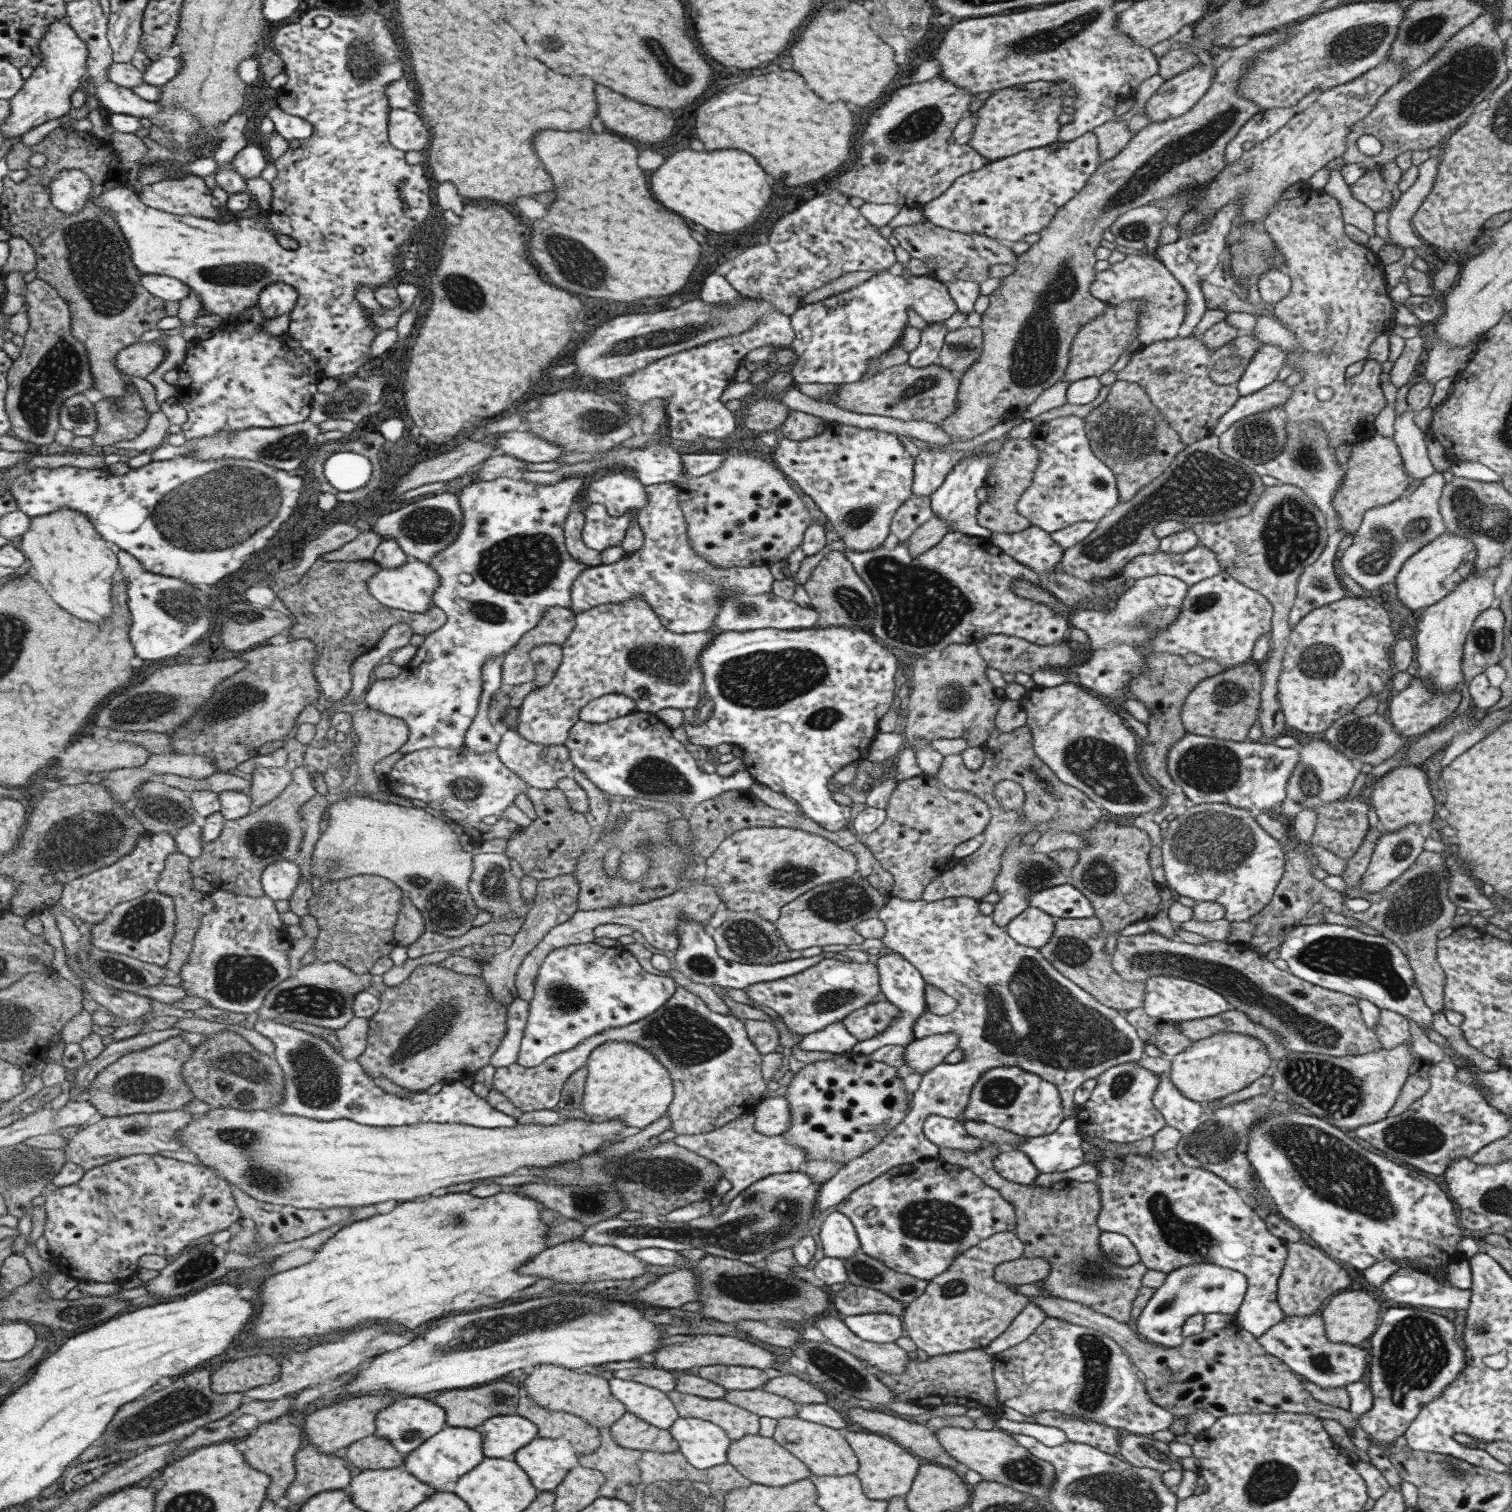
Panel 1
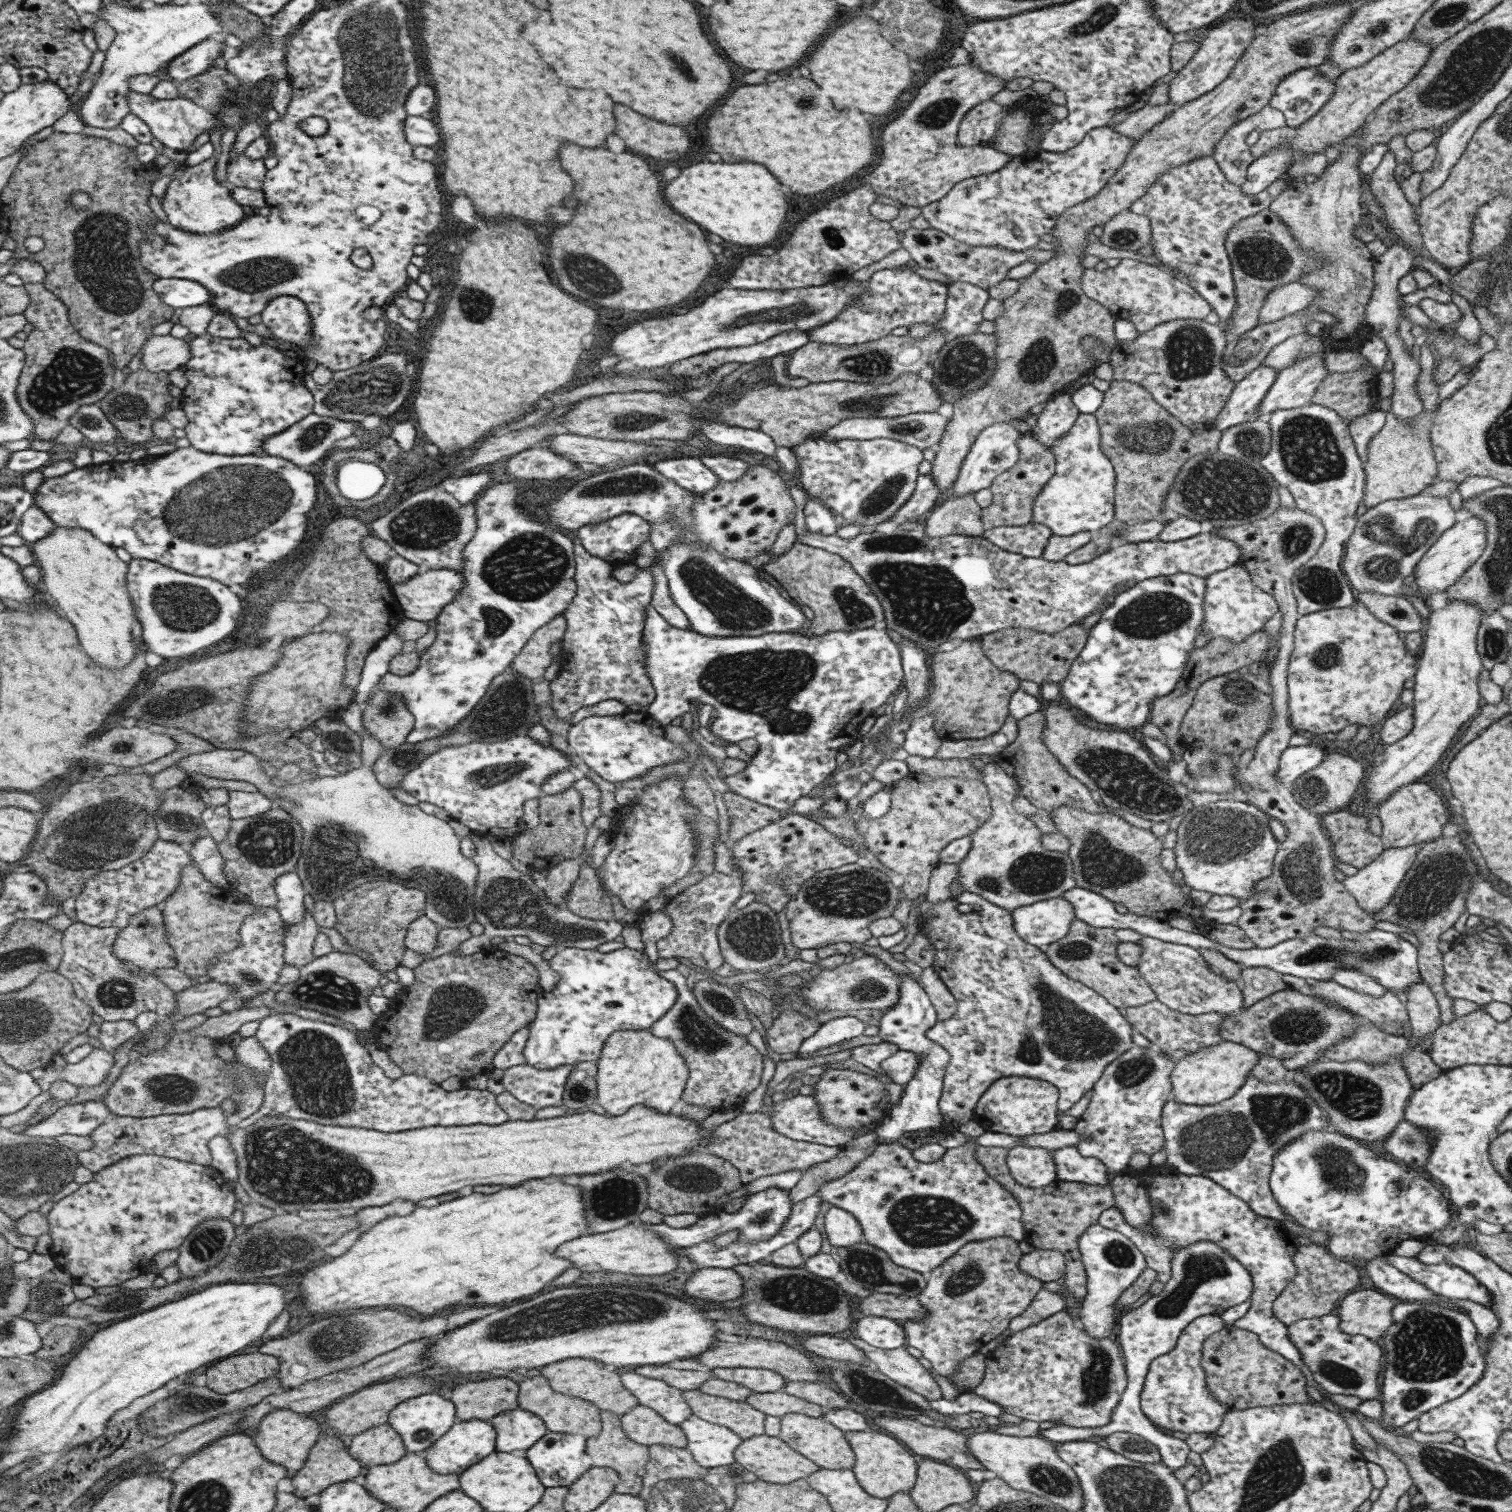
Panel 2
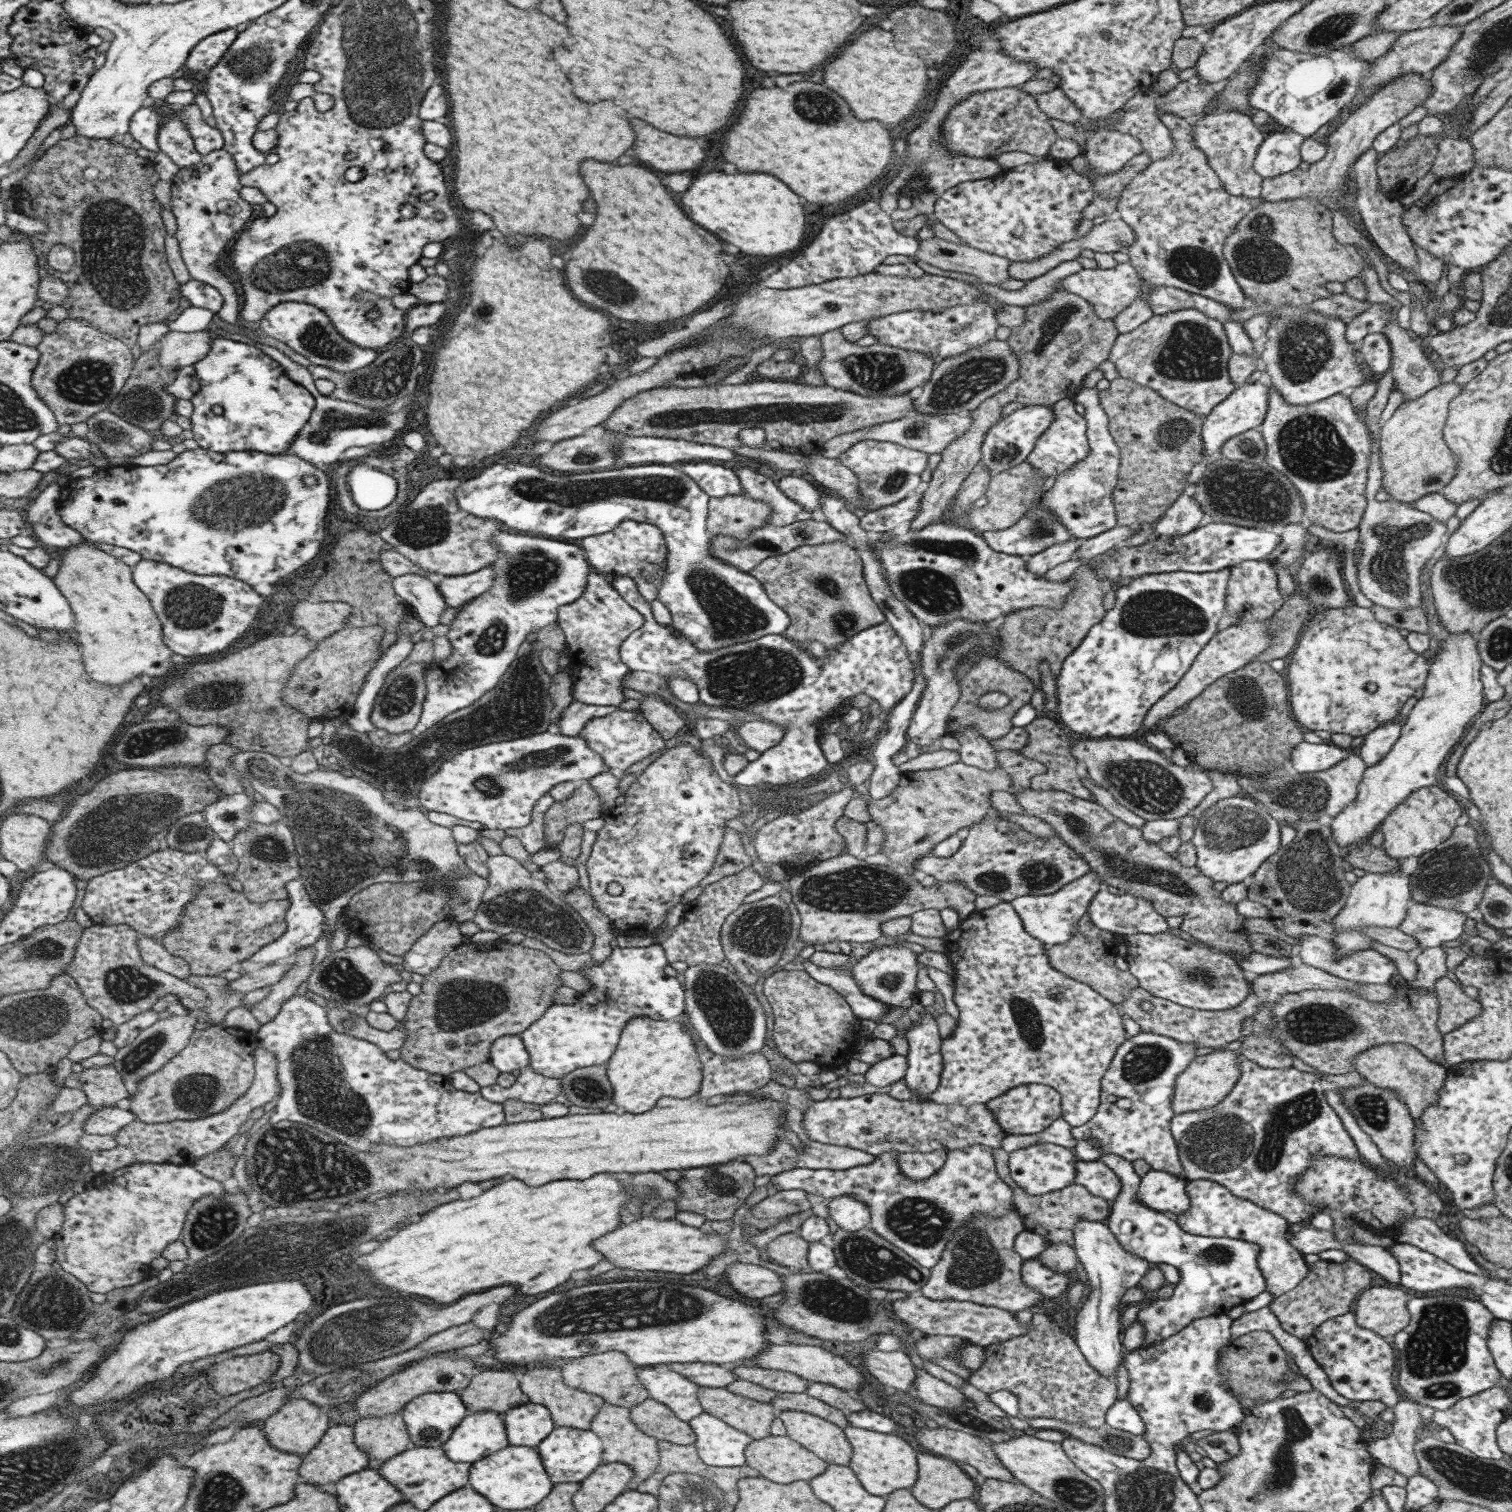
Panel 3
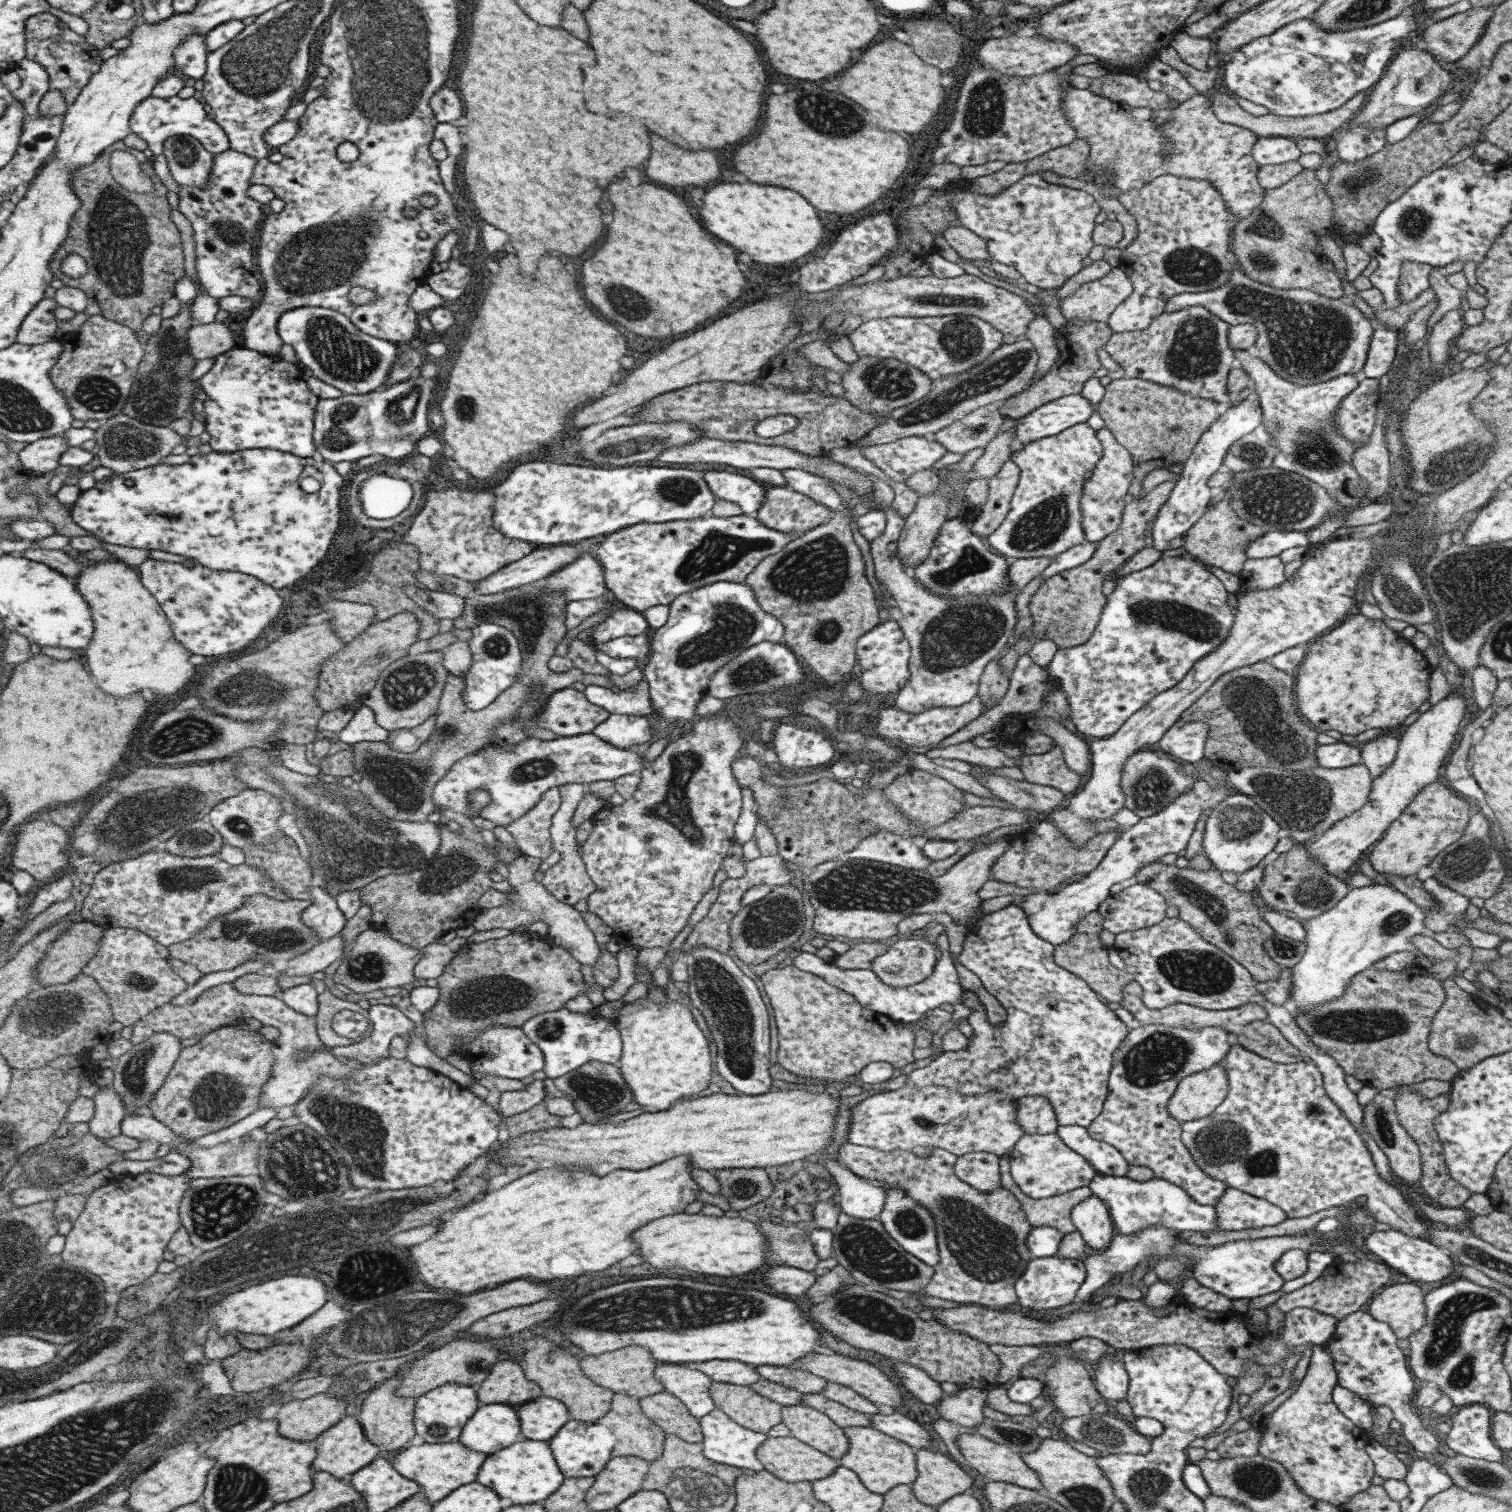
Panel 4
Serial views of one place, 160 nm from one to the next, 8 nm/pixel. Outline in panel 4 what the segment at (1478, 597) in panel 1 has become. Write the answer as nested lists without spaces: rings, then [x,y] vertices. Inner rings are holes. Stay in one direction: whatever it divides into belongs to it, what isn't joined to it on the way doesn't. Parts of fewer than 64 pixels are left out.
[[[1449,691],[1445,698],[1432,704],[1413,723],[1406,726],[1398,740],[1393,762],[1383,774],[1371,780],[1371,790],[1365,804],[1319,834],[1318,839],[1308,846],[1308,855],[1317,859],[1329,874],[1347,878],[1346,872],[1353,862],[1371,844],[1382,838],[1385,829],[1402,813],[1414,795],[1423,787],[1437,782],[1443,759],[1453,746],[1455,734],[1460,732],[1459,722],[1463,714],[1465,699],[1457,692]]]

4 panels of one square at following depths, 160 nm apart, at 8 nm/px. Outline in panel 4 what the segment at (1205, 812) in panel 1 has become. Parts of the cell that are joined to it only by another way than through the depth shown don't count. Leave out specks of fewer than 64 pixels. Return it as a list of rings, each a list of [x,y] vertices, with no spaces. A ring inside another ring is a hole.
[[[1233,792],[1219,804],[1209,808],[1203,820],[1202,851],[1207,860],[1219,872],[1237,875],[1255,866],[1268,852],[1274,850],[1281,833],[1279,824],[1269,817],[1248,795]]]

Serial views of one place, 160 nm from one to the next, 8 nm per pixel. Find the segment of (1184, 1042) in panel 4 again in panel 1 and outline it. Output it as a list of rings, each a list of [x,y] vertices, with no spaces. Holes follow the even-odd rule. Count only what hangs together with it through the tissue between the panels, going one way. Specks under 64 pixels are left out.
[[[1135,1061],[1110,1066],[1096,1076],[1094,1089],[1076,1114],[1077,1128],[1083,1138],[1080,1142],[1083,1152],[1102,1157],[1103,1151],[1095,1147],[1093,1141],[1087,1141],[1094,1140],[1095,1136],[1123,1144],[1147,1138],[1163,1128],[1164,1119],[1151,1102],[1157,1083],[1158,1075],[1139,1067]]]

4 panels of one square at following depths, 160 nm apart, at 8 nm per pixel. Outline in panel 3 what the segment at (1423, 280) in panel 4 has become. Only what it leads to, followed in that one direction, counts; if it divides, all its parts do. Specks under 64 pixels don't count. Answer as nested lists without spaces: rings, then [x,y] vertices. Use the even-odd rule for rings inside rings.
[[[1368,148],[1365,153],[1355,159],[1351,165],[1350,171],[1352,182],[1356,185],[1357,212],[1365,226],[1366,234],[1374,244],[1381,250],[1382,254],[1390,264],[1398,264],[1397,267],[1405,268],[1407,272],[1416,274],[1416,256],[1412,247],[1412,242],[1402,225],[1400,214],[1404,209],[1398,200],[1391,200],[1386,197],[1383,191],[1380,191],[1378,176],[1376,175],[1376,162],[1379,154],[1372,148]]]

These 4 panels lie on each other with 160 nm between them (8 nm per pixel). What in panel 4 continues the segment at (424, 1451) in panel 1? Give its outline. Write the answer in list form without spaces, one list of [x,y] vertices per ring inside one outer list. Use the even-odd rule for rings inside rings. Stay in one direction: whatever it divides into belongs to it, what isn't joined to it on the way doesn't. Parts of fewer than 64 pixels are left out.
[[[487,1403],[467,1422],[460,1442],[475,1452],[493,1455],[523,1440],[519,1406],[511,1403]]]

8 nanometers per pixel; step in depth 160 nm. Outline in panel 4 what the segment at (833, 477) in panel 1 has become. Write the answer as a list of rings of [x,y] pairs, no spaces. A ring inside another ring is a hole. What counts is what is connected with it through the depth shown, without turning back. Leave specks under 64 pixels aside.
[[[923,436],[903,437],[887,444],[860,447],[860,452],[887,478],[903,483],[912,473],[929,469],[946,450],[938,442]]]

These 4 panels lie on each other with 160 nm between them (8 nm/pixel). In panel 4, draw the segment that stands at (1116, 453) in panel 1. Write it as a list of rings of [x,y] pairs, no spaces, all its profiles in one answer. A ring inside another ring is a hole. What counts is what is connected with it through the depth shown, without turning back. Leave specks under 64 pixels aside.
[[[1137,378],[1111,379],[1104,386],[1104,393],[1096,411],[1104,425],[1112,432],[1115,440],[1127,449],[1132,462],[1132,479],[1127,489],[1127,495],[1135,498],[1141,493],[1141,481],[1146,472],[1155,469],[1165,469],[1170,464],[1184,461],[1193,450],[1201,433],[1227,408],[1228,403],[1217,404],[1206,398],[1197,398],[1183,394],[1172,386],[1163,386],[1154,382]]]

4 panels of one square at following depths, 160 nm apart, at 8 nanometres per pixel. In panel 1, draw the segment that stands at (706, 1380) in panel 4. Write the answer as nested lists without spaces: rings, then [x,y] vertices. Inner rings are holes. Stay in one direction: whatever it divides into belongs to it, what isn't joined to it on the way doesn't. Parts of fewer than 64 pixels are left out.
[[[608,1379],[611,1393],[626,1406],[626,1412],[638,1415],[651,1426],[665,1430],[679,1417],[665,1392],[627,1379]]]

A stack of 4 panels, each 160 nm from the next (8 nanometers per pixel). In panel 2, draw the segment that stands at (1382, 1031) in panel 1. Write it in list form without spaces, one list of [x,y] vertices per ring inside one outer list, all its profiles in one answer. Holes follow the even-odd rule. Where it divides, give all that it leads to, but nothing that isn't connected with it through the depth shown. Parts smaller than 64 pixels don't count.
[[[1309,980],[1305,988],[1310,989],[1310,994],[1327,997],[1327,1000],[1337,1002],[1338,1006],[1357,1014],[1370,1023],[1405,1023],[1408,1022],[1406,1006],[1399,1002],[1393,993],[1385,993],[1379,998],[1351,991],[1334,981]]]

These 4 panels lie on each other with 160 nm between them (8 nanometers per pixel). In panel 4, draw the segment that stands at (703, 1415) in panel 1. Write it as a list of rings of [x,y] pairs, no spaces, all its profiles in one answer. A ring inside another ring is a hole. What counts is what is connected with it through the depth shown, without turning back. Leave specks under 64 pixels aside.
[[[713,1381],[709,1393],[715,1409],[723,1411],[739,1426],[766,1434],[772,1426],[781,1423],[782,1406],[763,1398],[747,1385]]]

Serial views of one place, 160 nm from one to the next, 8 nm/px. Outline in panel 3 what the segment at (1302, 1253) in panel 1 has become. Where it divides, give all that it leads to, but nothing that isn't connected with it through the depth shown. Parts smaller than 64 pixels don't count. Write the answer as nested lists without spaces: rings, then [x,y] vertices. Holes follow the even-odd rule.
[[[1319,1258],[1319,1262],[1310,1264],[1305,1278],[1295,1288],[1280,1294],[1267,1306],[1276,1316],[1281,1328],[1296,1336],[1306,1346],[1306,1338],[1312,1330],[1328,1318],[1345,1314],[1349,1310],[1349,1303],[1369,1286],[1367,1284],[1373,1280],[1373,1276],[1375,1273],[1357,1262],[1346,1259],[1341,1263],[1333,1263]]]

